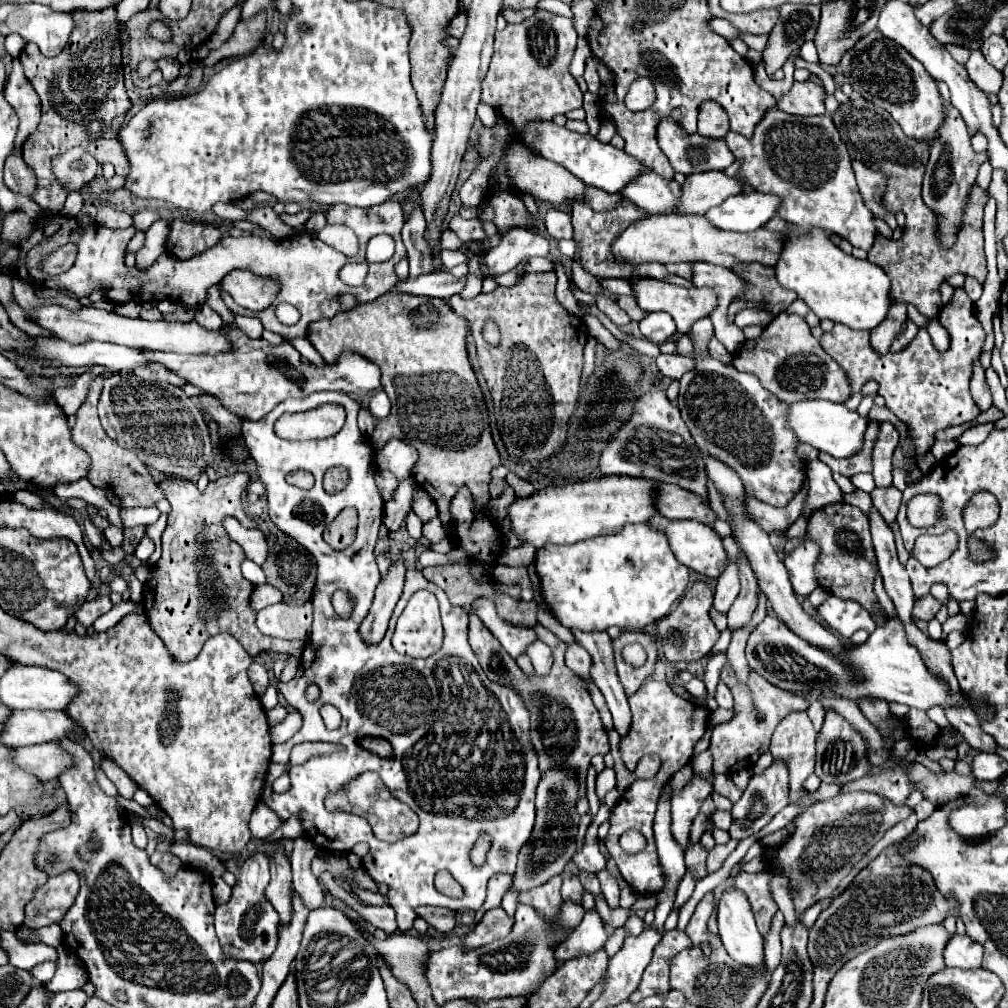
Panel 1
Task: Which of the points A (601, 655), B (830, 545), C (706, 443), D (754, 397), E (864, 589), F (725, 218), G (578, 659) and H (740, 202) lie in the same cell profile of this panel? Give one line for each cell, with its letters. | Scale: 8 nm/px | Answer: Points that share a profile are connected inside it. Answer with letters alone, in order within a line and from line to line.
A
B E
C D
F H
G

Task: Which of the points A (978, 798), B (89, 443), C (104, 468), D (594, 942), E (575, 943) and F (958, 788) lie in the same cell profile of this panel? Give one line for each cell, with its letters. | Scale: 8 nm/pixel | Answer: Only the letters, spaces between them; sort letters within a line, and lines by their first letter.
A
B C
D E
F

